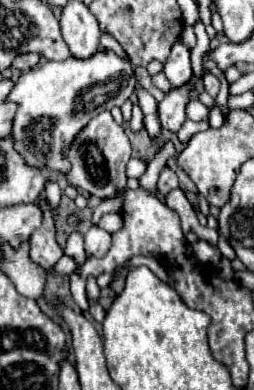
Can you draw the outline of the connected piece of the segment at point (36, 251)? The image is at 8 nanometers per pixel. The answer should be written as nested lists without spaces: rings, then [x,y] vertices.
[[[41,197],[37,205],[43,211],[43,223],[29,237],[29,257],[39,267],[49,269],[61,259],[63,249],[55,241],[55,225],[53,225],[53,219],[51,219],[49,203],[45,201],[45,197]]]

